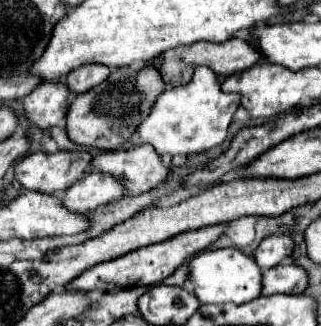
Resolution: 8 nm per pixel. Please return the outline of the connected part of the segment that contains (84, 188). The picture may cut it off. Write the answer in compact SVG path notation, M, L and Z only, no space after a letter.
M90 172L86 174L86 180L78 180L72 188L66 190L64 204L72 212L96 212L110 202L120 200L126 194L126 188L122 188L122 182L114 176L102 176L102 172Z

